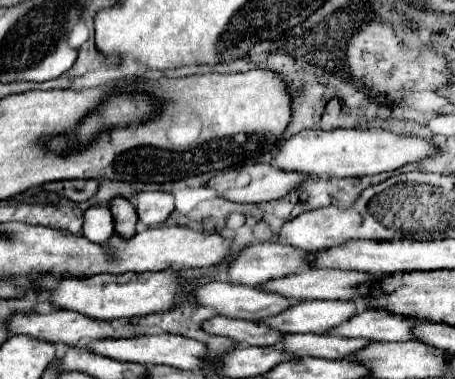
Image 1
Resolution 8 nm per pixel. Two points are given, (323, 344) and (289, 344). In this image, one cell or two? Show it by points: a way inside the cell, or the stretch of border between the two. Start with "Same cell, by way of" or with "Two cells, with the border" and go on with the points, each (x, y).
Same cell, by way of (306, 344)

